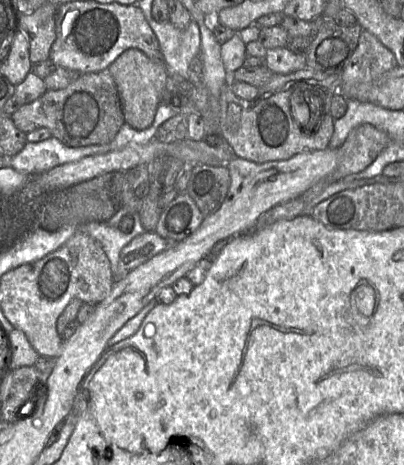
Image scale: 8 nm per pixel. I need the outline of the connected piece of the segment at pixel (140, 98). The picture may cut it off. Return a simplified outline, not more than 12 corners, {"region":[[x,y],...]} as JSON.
{"region":[[139,49],[108,70],[125,123],[149,128],[167,89],[164,63]]}

